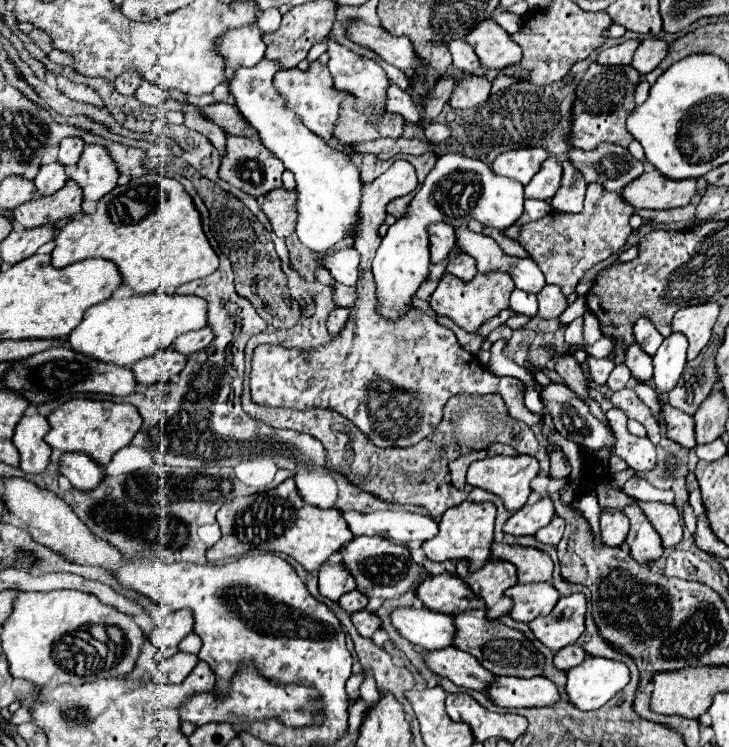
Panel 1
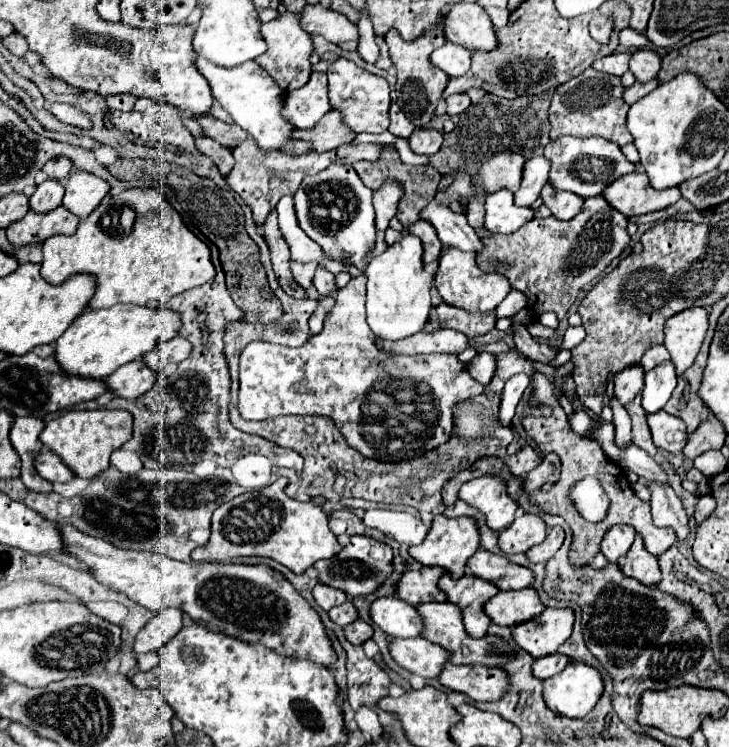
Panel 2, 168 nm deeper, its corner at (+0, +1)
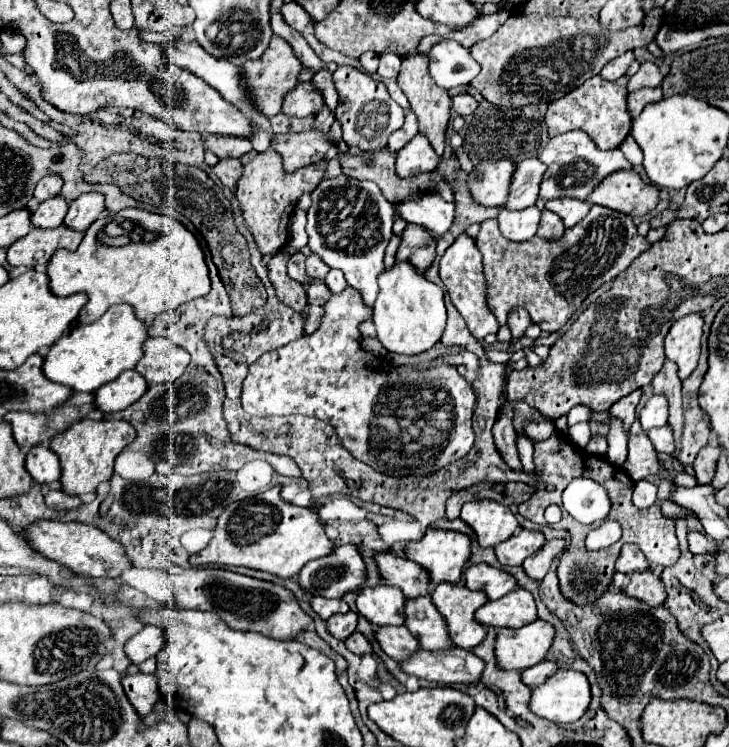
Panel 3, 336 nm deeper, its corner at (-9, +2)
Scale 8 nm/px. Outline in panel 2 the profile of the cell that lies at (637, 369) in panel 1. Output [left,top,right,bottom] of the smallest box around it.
[615,365,643,407]

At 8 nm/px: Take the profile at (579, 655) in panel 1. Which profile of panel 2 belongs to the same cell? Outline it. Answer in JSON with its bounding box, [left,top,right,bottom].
[531,653,569,679]

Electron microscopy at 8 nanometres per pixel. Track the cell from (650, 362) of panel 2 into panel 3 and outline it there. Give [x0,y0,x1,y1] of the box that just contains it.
[652,360,684,456]

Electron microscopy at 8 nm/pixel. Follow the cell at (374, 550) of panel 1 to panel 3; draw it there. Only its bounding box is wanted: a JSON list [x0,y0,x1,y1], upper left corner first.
[298,544,366,598]

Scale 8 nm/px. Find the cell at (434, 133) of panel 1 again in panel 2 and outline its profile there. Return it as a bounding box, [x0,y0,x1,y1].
[407,127,443,155]

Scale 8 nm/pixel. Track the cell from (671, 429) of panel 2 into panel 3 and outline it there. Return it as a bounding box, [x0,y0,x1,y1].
[648,424,676,454]

